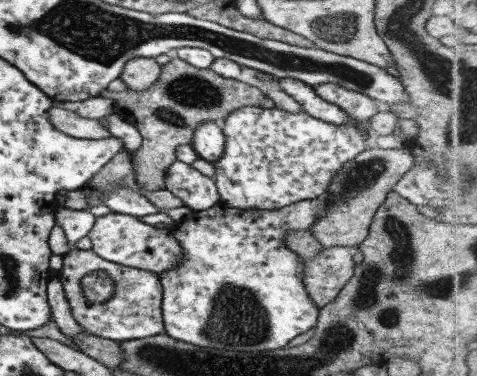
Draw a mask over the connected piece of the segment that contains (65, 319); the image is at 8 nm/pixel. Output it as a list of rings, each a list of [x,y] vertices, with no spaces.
[[[56,275],[47,282],[46,295],[49,310],[59,331],[66,337],[75,336],[77,332],[81,332],[83,329],[71,317],[71,312],[69,312],[69,307],[65,302],[63,285],[61,285]]]

